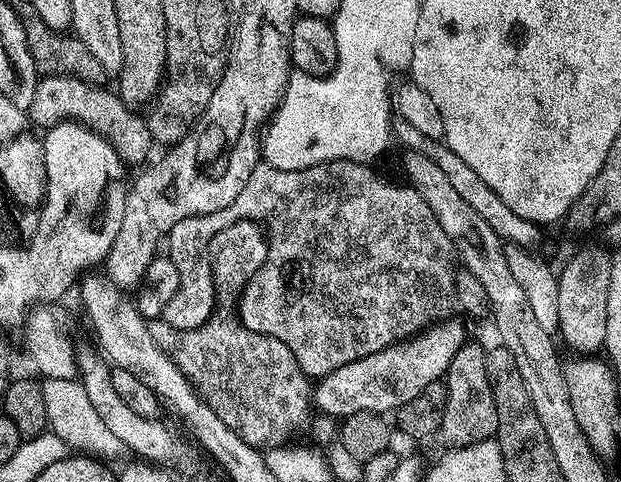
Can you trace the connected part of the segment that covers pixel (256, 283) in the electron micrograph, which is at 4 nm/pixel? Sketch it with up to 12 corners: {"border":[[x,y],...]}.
{"border":[[257,166],[166,237],[178,330],[213,319],[208,247],[259,222],[242,324],[309,378],[454,312],[451,238],[410,186]]}

